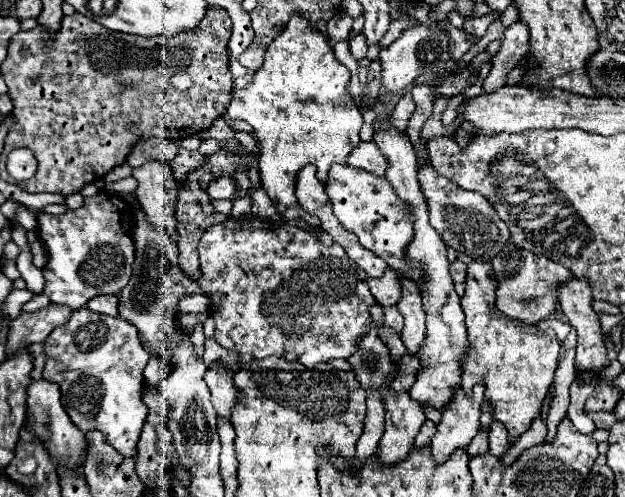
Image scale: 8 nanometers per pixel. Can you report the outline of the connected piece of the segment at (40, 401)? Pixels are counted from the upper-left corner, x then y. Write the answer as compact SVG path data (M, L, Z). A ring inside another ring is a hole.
M39 379L29 385L27 421L29 421L29 429L33 429L33 435L41 437L41 441L45 441L45 445L49 445L49 451L51 451L55 463L65 463L69 467L77 467L83 463L87 443L83 439L83 431L77 429L73 425L73 421L69 421L69 415L65 413L63 405L61 405L61 393L59 393L57 383L53 383L49 379Z

